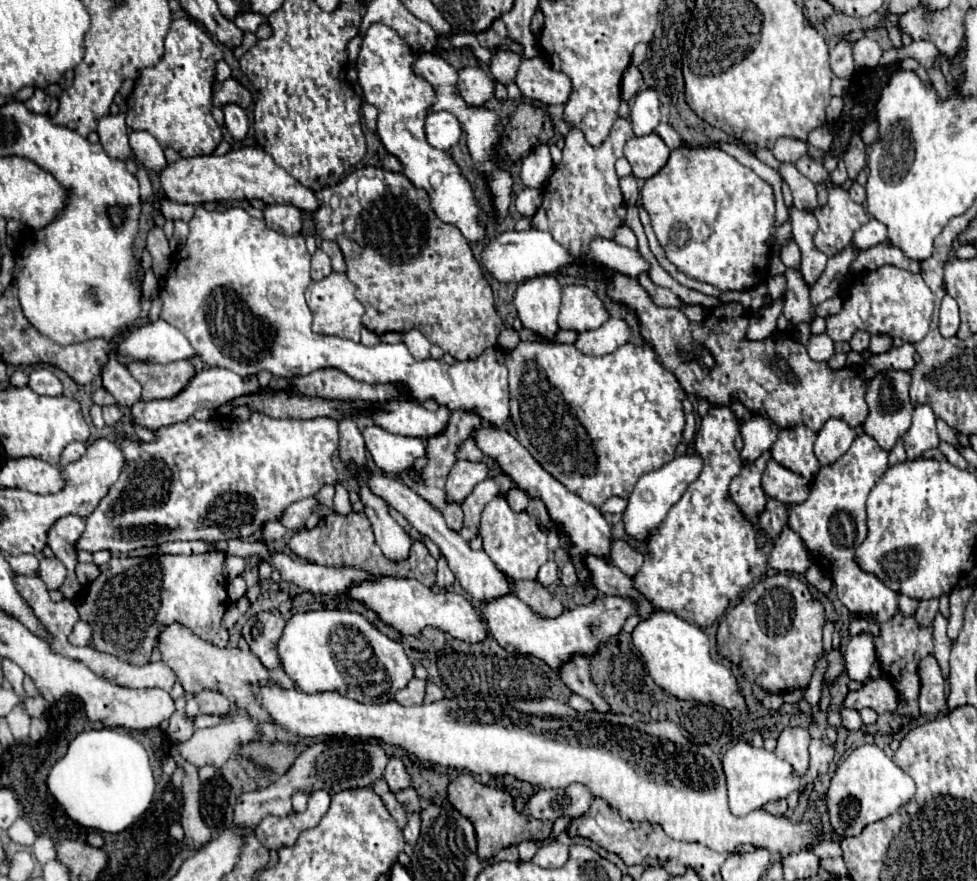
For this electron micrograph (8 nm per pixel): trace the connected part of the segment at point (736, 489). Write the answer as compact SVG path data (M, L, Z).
M764 452L756 462L742 468L738 476L730 482L730 496L740 506L740 510L748 516L748 520L756 526L758 518L766 508L766 494L760 486L762 472L770 460L770 452Z

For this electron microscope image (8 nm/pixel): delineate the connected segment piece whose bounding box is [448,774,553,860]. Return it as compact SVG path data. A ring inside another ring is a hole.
M462 774L454 782L450 782L448 800L454 806L454 810L458 810L462 816L466 816L474 824L480 860L488 860L488 858L496 856L500 850L504 850L508 846L516 846L524 840L534 840L534 842L548 840L548 836L552 832L553 822L518 814L514 810L512 796L508 792L478 784L470 774Z

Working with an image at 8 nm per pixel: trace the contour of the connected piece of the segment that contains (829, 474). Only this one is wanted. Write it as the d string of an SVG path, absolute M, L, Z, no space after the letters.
M858 436L856 444L832 466L820 468L816 480L812 482L810 496L800 506L788 508L788 524L798 532L810 550L812 558L826 568L836 584L840 602L852 614L874 612L878 622L892 618L898 610L898 594L886 588L874 574L864 572L856 562L856 548L866 540L866 496L872 490L872 484L888 468L888 452L872 438Z

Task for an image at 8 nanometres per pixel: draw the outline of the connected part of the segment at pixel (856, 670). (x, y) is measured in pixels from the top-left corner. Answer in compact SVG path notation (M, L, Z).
M858 634L848 640L844 662L846 662L846 674L850 680L866 686L870 682L870 668L874 660L876 660L874 644L868 636Z

